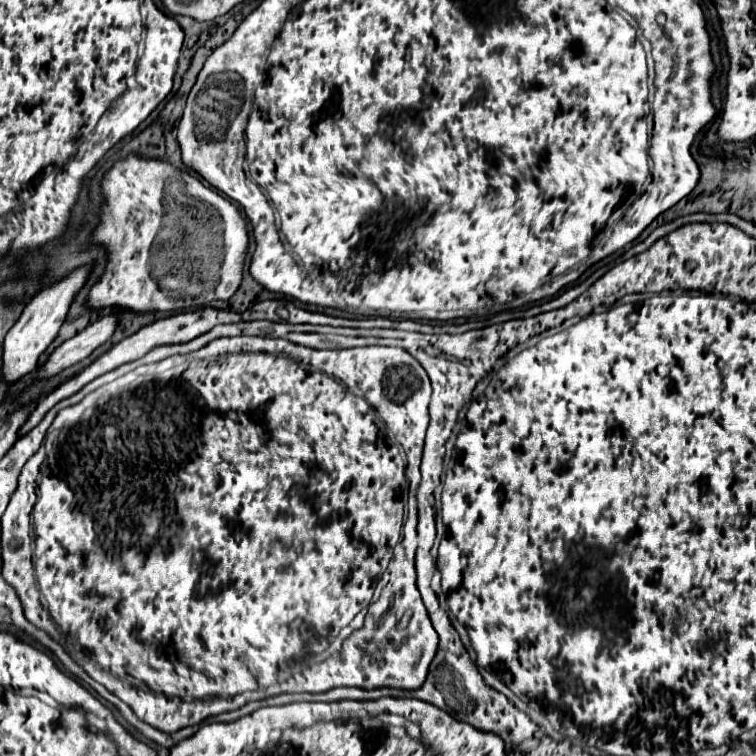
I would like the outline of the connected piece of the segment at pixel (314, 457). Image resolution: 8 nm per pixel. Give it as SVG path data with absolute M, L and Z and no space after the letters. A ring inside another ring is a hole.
M238 336L238 338L216 338L216 340L212 340L212 342L210 342L210 344L206 344L206 346L204 346L204 348L200 348L200 349L199 349L199 350L196 350L196 351L194 351L194 352L191 352L191 353L188 353L188 354L183 354L183 355L180 355L180 354L179 354L179 355L174 355L174 356L171 356L171 357L168 357L168 358L165 358L165 359L164 359L164 360L162 360L162 361L161 361L161 362L160 362L160 363L159 363L159 362L156 362L156 363L152 363L152 364L148 364L148 365L146 365L146 366L140 366L140 368L138 368L138 369L136 369L136 370L134 370L134 371L131 371L131 372L129 372L129 373L127 373L127 374L126 374L126 375L124 375L124 376L120 376L120 377L119 377L119 378L116 378L116 380L114 380L114 382L110 382L110 384L104 384L104 386L102 386L102 388L100 388L100 390L96 390L96 392L90 392L90 394L86 394L86 396L84 396L84 398L82 398L82 402L78 402L78 404L74 404L74 406L68 406L68 408L64 408L64 410L60 410L60 412L58 412L58 416L56 416L56 420L54 420L54 421L53 421L53 423L52 423L52 424L51 424L51 426L50 426L50 428L49 428L49 431L50 431L50 430L52 430L52 429L60 429L60 432L58 432L58 436L56 436L56 440L54 440L54 442L52 442L52 448L50 448L50 450L48 450L48 458L46 458L46 457L47 457L47 455L46 455L46 449L45 449L45 447L43 447L43 446L41 446L41 447L40 447L40 449L39 449L39 450L38 450L38 451L37 451L37 452L36 452L36 453L35 453L35 454L34 454L34 455L33 455L33 456L32 456L32 457L31 457L31 458L30 458L30 459L29 459L29 460L28 460L28 464L26 464L26 466L24 466L24 467L23 467L23 469L22 469L22 474L20 474L20 482L18 482L18 488L16 488L16 492L14 492L14 494L12 494L12 498L10 498L10 504L8 504L8 508L6 508L6 512L4 512L4 516L2 516L2 576L4 576L4 580L6 580L6 582L8 582L8 584L10 584L10 586L12 586L12 588L14 588L14 590L16 590L16 594L18 594L18 598L20 598L20 602L22 602L22 608L24 608L24 616L26 616L26 620L28 620L28 622L30 622L30 624L34 624L34 626L36 626L36 628L40 628L40 630L44 630L44 632L48 632L48 634L50 634L50 636L52 636L52 638L54 638L54 640L56 640L56 641L61 641L61 640L64 640L64 642L70 642L70 646L72 646L72 648L64 648L64 650L66 650L66 652L68 652L68 654L70 654L70 656L72 656L72 658L74 658L74 660L76 660L76 664L80 664L80 666L82 666L82 668L84 668L84 672L88 672L88 674L90 674L90 676L92 676L92 678L94 678L94 680L96 680L96 682L100 682L100 684L102 684L102 686L104 686L104 688L106 688L106 690L110 690L110 692L112 692L112 694L114 694L114 696L118 696L118 698L120 698L120 700L122 700L122 702L126 702L126 704L128 704L128 706L130 706L130 708L132 708L132 712L134 712L134 714L136 714L136 716L138 716L138 718L140 718L140 720L142 720L142 722L146 722L146 724L150 724L150 726L152 726L152 728L156 728L156 730L160 730L160 732L166 732L166 734L170 734L170 732L176 732L176 730L180 730L180 728L186 728L186 726L194 726L194 724L200 724L200 722L202 722L202 720L206 720L206 718L210 718L210 716L216 716L216 714L222 714L222 712L230 712L230 710L238 710L238 708L240 708L240 706L244 706L244 704L246 704L246 702L250 702L250 700L262 700L262 698L268 698L268 696L276 696L276 694L284 694L284 692L310 692L310 694L316 694L316 692L326 692L326 690L332 690L332 688L338 688L338 686L356 686L356 688L366 688L366 690L372 690L372 688L380 688L380 686L392 686L392 688L404 688L404 690L414 690L414 688L420 688L420 684L424 684L424 680L426 680L426 674L428 674L428 666L430 666L430 662L432 662L432 658L434 658L434 652L436 652L436 650L437 650L437 648L438 648L438 634L437 634L437 633L436 633L436 631L435 631L435 630L434 630L434 628L433 628L433 626L432 626L432 622L431 622L431 620L430 620L430 616L428 616L428 612L426 612L426 606L424 606L424 604L422 604L422 598L420 598L420 592L418 592L418 588L416 588L416 570L414 570L414 552L416 552L416 546L418 546L418 542L416 542L416 532L414 532L414 524L416 524L416 522L414 522L414 520L416 520L416 498L414 498L414 494L416 494L416 486L418 486L418 480L420 480L420 472L418 472L418 466L420 466L420 456L422 456L422 446L424 446L424 436L426 436L426 428L428 428L428 402L430 402L430 394L432 394L432 388L430 388L430 380L428 380L428 374L426 374L426 372L424 372L424 368L422 368L422 366L420 366L420 364L418 364L418 360L416 360L416 358L414 358L414 356L410 356L410 354L408 354L408 352L406 352L406 350L404 350L404 348L386 348L386 346L366 346L366 348L346 348L346 350L343 350L343 349L344 349L344 348L312 348L312 349L317 349L317 350L310 350L310 348L304 348L304 346L298 346L298 344L292 344L292 342L290 342L290 340L284 340L284 338L256 338L256 336ZM400 448L404 448L404 460L408 460L408 496L404 496L404 504L402 504L402 484L404 484L404 482L406 482L406 476L404 476L404 460L402 460L402 452L400 452ZM404 506L406 506L406 508L408 508L408 518L406 518L406 520L404 520L404 524L406 524L406 526L412 526L412 532L400 532L400 528L402 528L402 514L404 514ZM30 512L32 512L32 524L34 524L34 552L32 552L32 550L30 550L30 542L32 542L32 538L30 538ZM382 572L384 572L384 588L382 588L382 594L380 594L380 598L378 598L378 600L376 600L376 602L374 602L374 604L370 604L370 600L372 600L372 594L374 594L374 580L376 580L376 584L378 584L378 580L380 580L380 578L382 578ZM40 596L44 596L44 600L46 600L46 608L42 608L42 602L40 602ZM368 604L370 604L370 608L368 608L368 612L366 612L366 618L364 618L364 626L362 626L362 628L360 628L360 630L354 630L354 632L352 632L352 634L350 634L350 636L348 636L348 638L346 638L346 640L344 640L344 642L342 642L342 648L340 648L340 652L338 652L338 654L332 654L332 656L328 656L328 658L326 658L326 660L322 660L322 662L314 662L314 656L316 656L316 654L318 654L318 652L322 652L322 650L326 650L326 648L328 648L328 644L330 644L330 642L332 642L332 640L334 640L334 638L336 638L336 636L338 636L338 632L340 632L340 630L342 630L342 628L344 628L344 626L348 626L348 624L350 624L350 620L352 620L352 618L354 618L354 616L356 616L356 614L358 614L358 612L360 612L360 610L362 610L362 608L366 608L366 606L368 606Z

